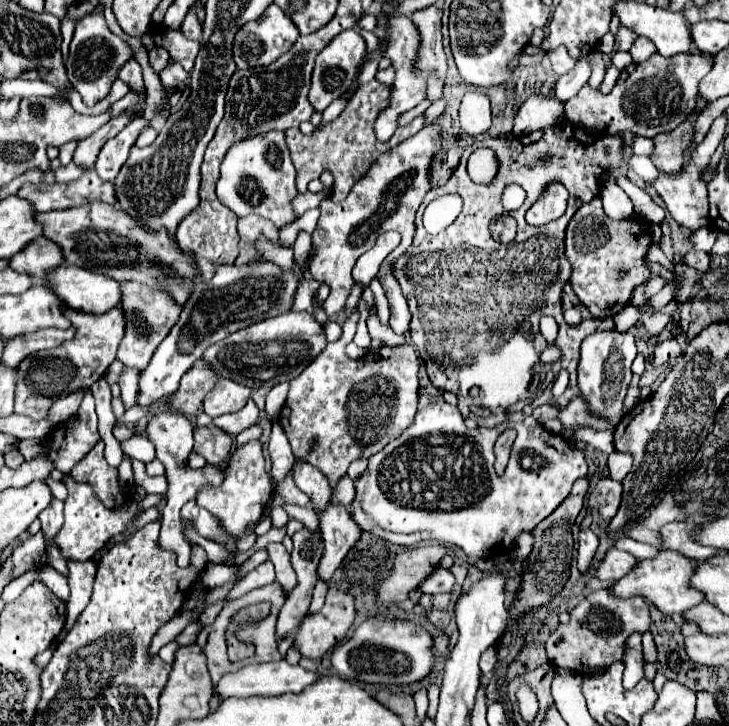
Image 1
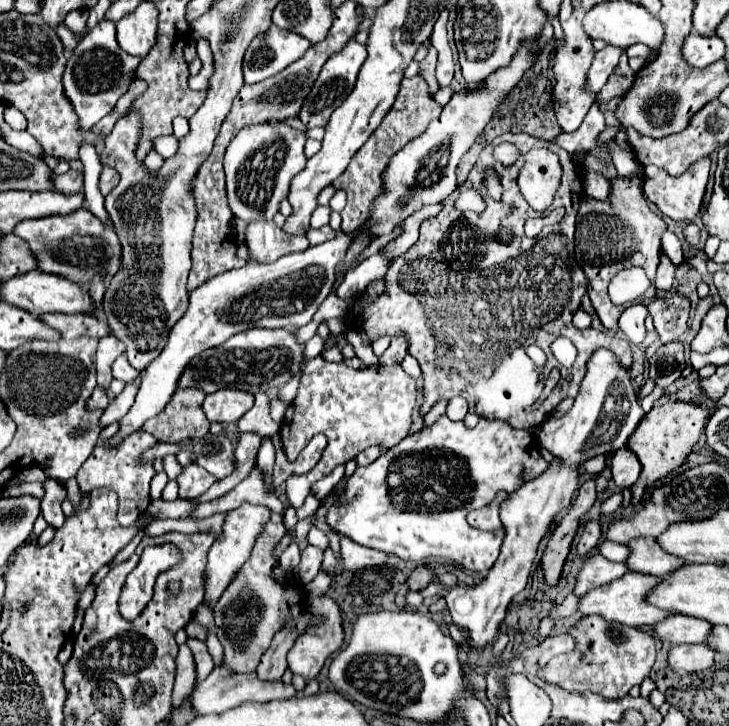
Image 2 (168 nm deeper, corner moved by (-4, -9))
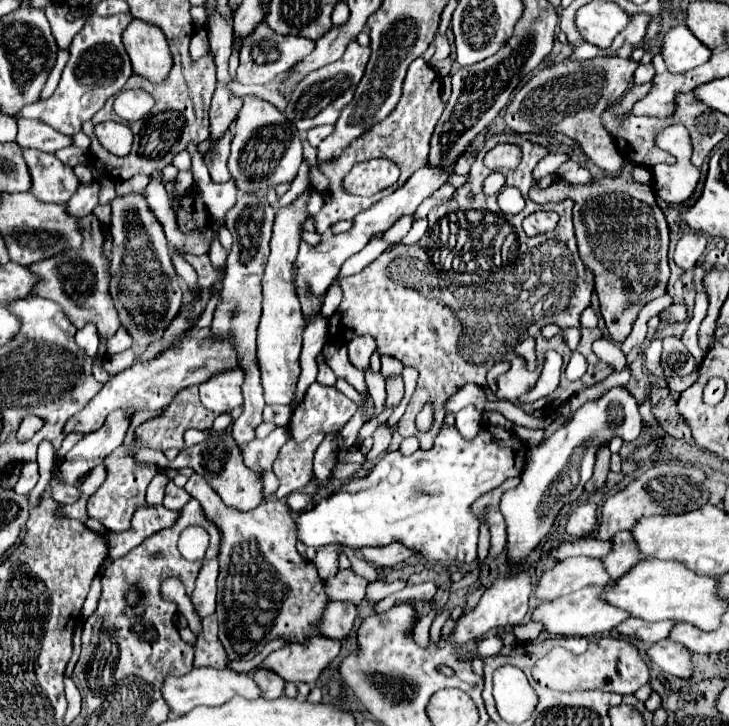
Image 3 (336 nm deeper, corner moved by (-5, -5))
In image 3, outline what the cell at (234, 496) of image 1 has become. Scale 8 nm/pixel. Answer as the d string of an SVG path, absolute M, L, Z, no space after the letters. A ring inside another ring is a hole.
M218 559L202 561L202 569L196 579L196 589L192 593L192 603L200 617L212 615L216 607L216 577L218 577Z

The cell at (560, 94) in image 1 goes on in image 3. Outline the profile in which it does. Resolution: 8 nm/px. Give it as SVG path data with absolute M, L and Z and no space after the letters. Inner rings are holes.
M634 15L632 21L630 21L630 25L622 33L618 33L618 37L614 39L614 43L606 51L606 55L616 55L616 51L624 43L642 43L642 37L646 33L646 25L648 25L648 15Z

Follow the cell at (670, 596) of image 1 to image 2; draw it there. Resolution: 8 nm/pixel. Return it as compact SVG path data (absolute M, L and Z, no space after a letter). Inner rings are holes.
M625 573L621 579L599 585L591 591L587 591L583 597L579 597L577 603L577 613L581 617L589 617L589 615L599 615L605 621L615 621L627 627L643 627L643 625L655 625L655 621L661 621L665 617L669 617L669 613L659 613L659 609L651 609L651 605L643 605L643 593L647 593L647 589L651 589L651 585L655 585L657 577L647 577L643 573Z

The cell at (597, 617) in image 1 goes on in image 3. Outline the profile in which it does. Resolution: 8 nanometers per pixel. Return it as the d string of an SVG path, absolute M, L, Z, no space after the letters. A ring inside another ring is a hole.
M596 635L590 637L588 651L582 655L574 655L563 647L555 647L542 659L536 661L532 667L532 677L542 687L554 691L586 691L586 689L600 689L612 691L620 695L630 695L638 687L650 681L650 669L640 657L638 649L626 637L614 635Z

